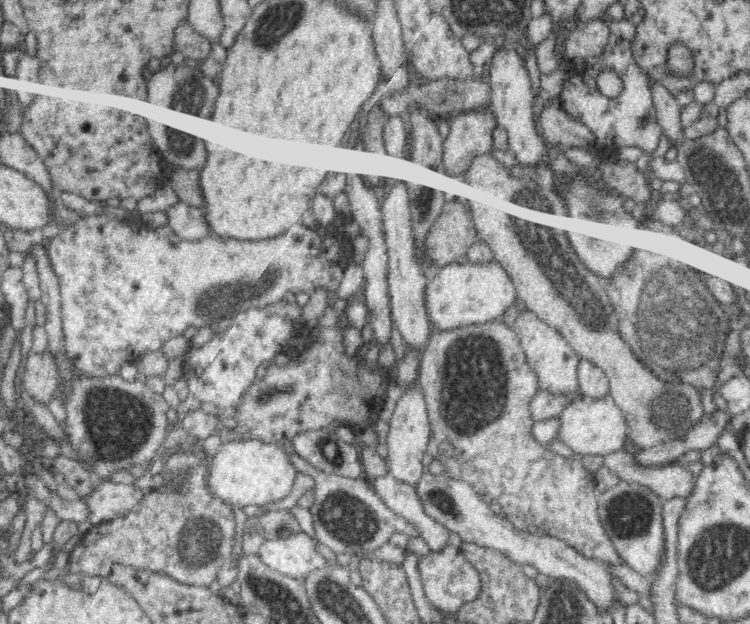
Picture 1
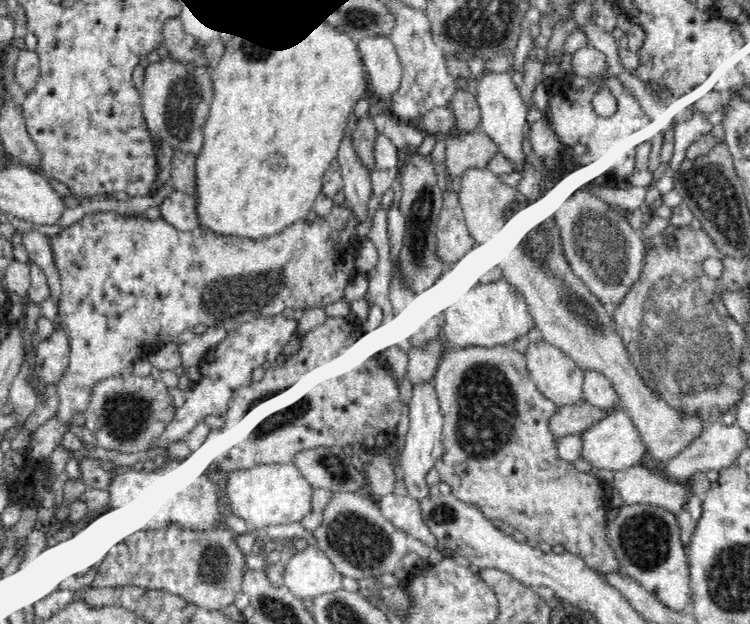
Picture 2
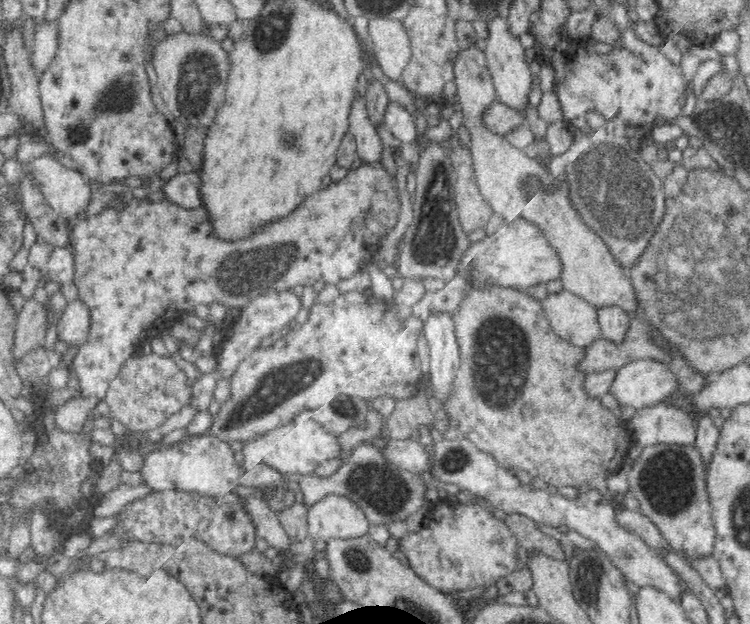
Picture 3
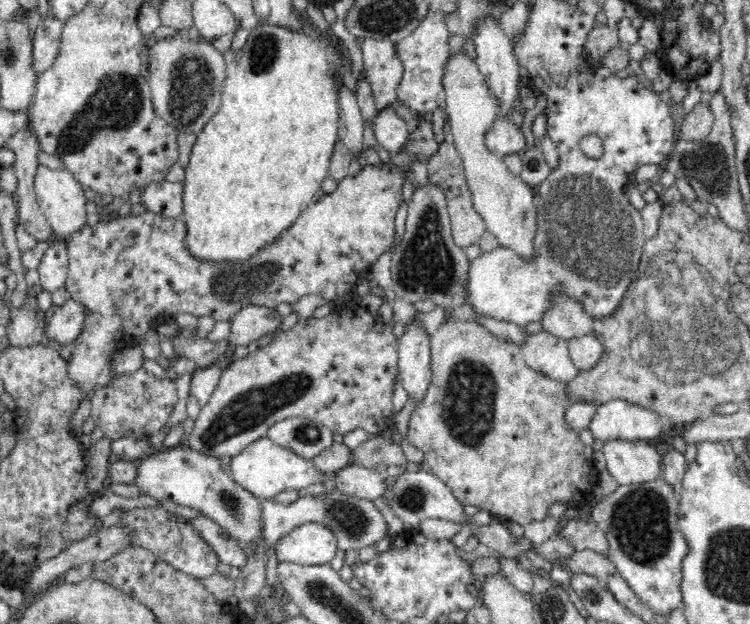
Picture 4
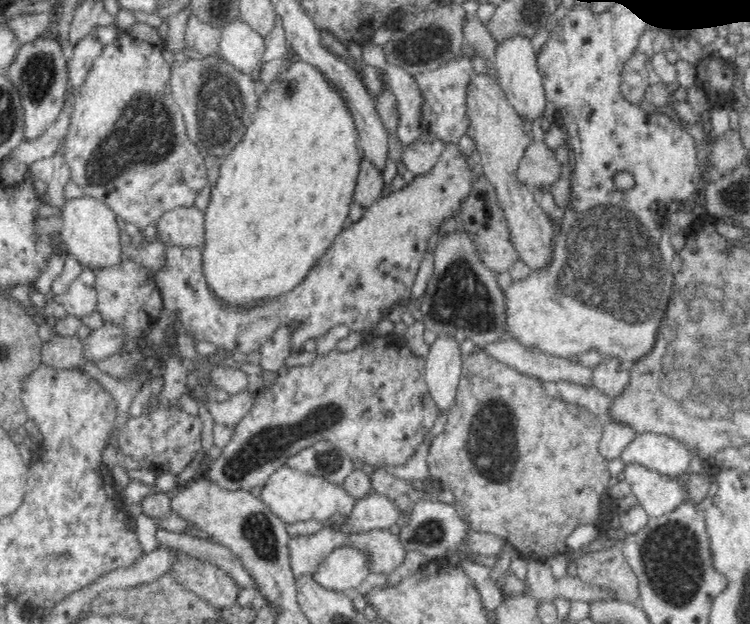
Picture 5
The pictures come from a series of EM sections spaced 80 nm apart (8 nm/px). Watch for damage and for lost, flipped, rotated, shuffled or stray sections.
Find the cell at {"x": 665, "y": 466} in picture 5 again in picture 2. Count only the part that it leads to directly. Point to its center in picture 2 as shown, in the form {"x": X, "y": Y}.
{"x": 616, "y": 444}

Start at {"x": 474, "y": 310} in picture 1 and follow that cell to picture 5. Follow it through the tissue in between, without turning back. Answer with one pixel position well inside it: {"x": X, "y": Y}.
{"x": 609, "y": 280}

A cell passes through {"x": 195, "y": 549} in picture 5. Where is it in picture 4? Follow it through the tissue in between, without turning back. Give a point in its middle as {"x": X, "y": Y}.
{"x": 229, "y": 552}

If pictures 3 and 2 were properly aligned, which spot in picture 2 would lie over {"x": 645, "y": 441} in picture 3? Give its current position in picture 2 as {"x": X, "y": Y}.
{"x": 625, "y": 501}

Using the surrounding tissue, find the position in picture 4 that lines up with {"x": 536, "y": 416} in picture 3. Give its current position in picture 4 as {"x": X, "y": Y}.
{"x": 507, "y": 451}

